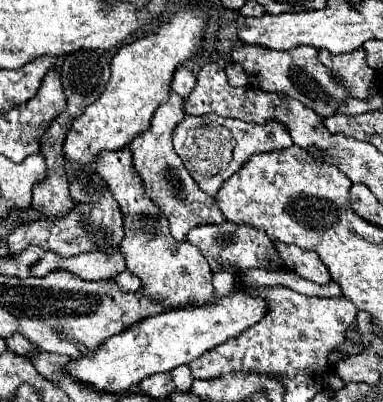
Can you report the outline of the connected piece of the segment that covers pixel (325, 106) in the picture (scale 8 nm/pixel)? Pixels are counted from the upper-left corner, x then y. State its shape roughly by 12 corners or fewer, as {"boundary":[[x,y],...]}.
{"boundary":[[240,43],[230,59],[254,87],[322,117],[348,99],[312,45]]}

